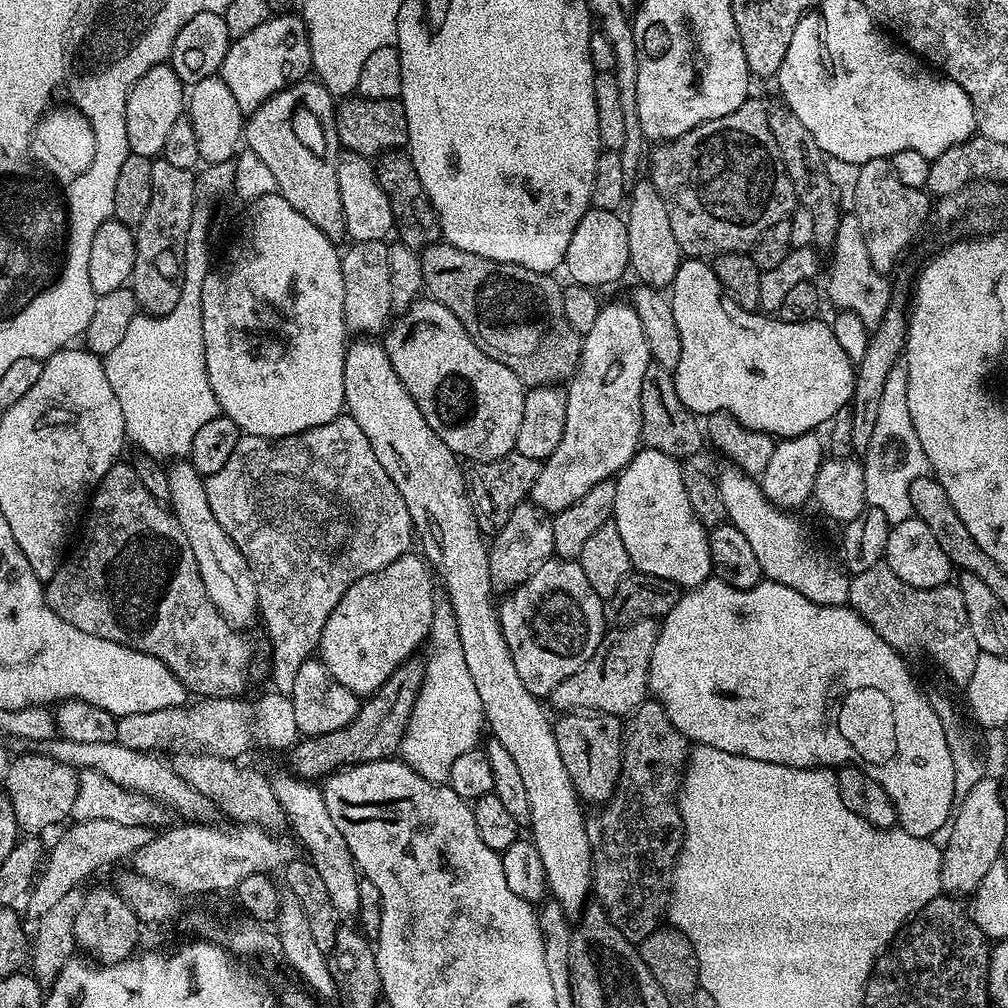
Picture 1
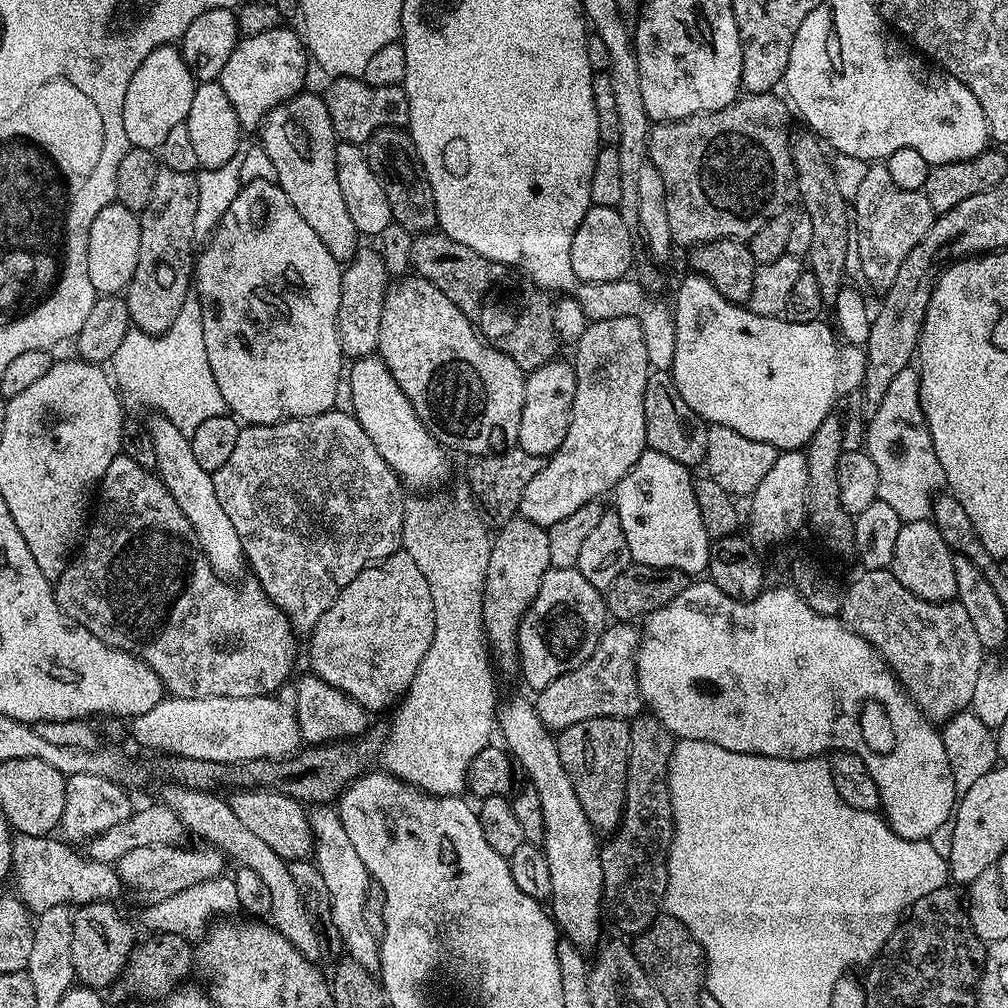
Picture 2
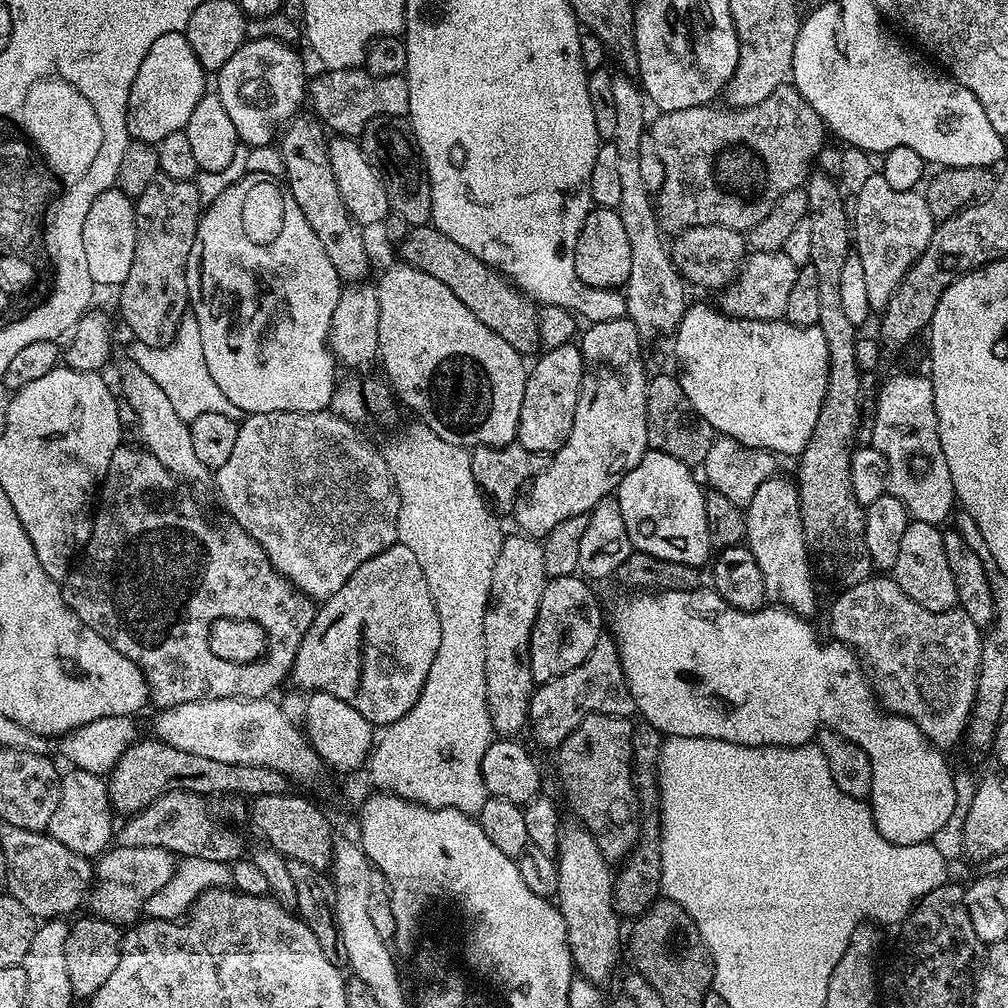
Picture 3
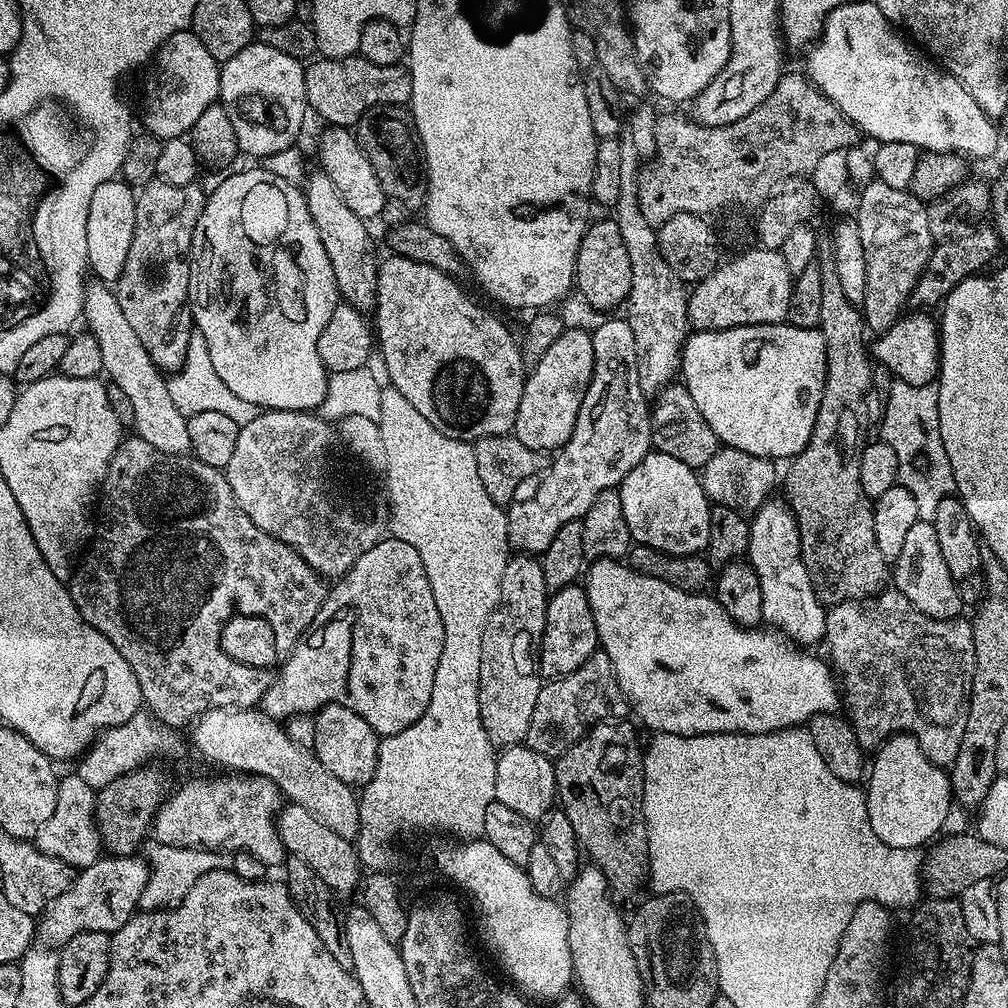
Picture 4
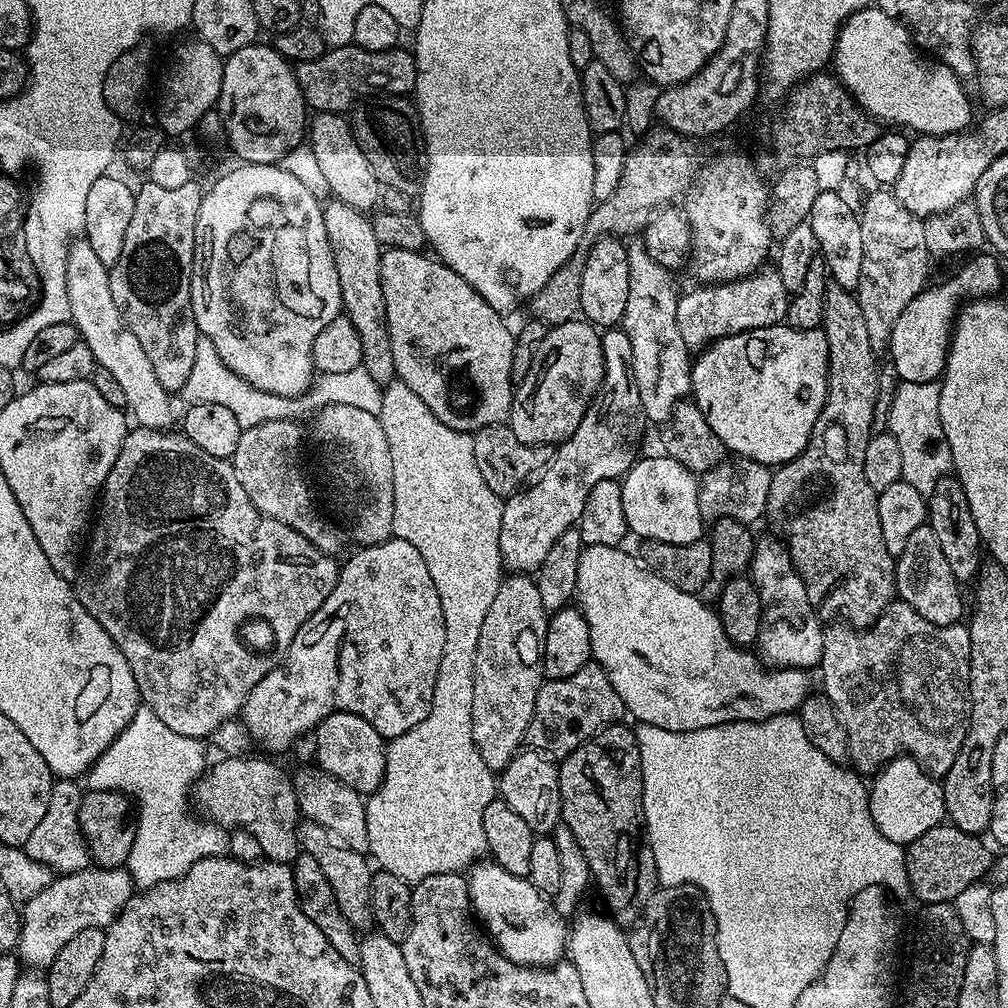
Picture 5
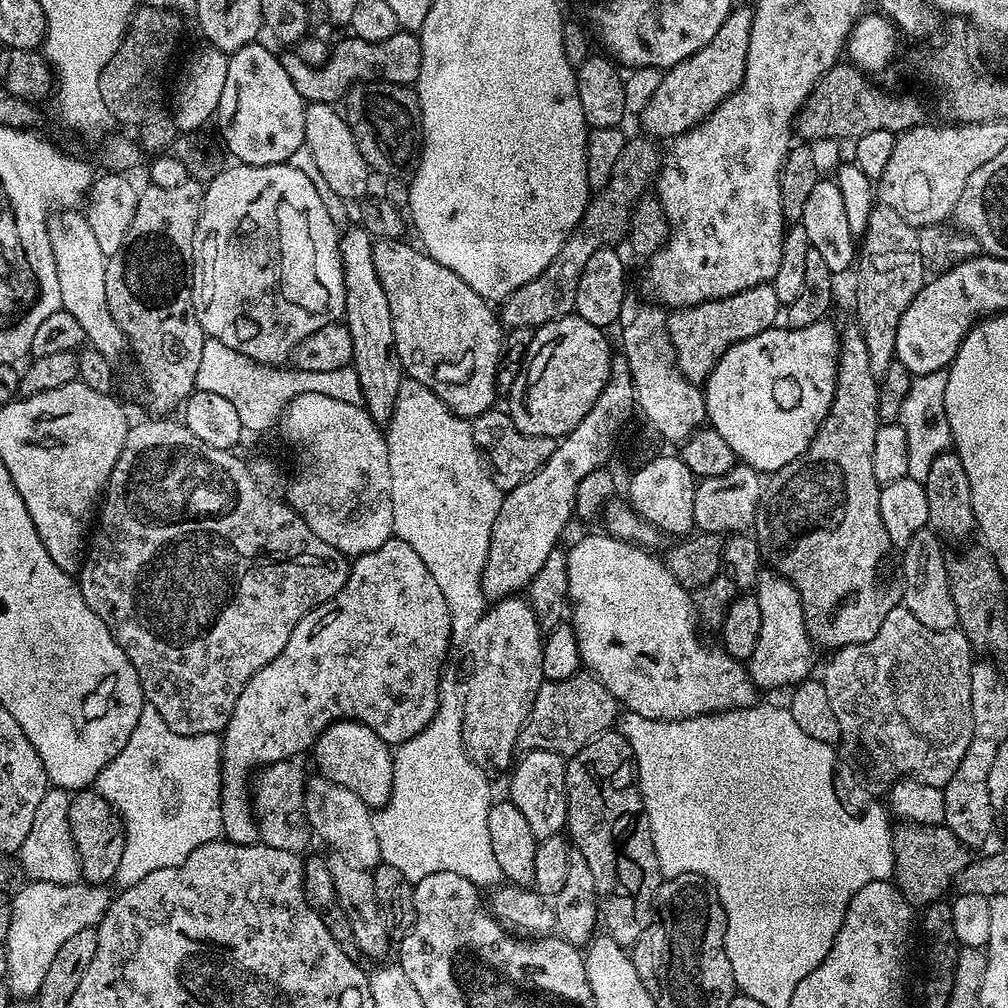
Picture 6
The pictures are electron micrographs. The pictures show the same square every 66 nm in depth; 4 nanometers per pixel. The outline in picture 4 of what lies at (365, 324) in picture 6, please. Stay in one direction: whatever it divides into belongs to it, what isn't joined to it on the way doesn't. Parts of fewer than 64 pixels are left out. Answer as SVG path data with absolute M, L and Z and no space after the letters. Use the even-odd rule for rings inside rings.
M313 172L313 176L311 173L307 177L302 191L310 210L310 218L314 218L314 230L318 230L318 238L322 238L322 247L326 249L326 258L330 258L336 291L342 297L343 303L354 306L362 313L371 313L376 307L380 260L376 256L375 246L372 245L372 236L368 233L369 225L358 218L354 210L349 210L346 202L342 202L342 194L338 194L334 182L330 182L325 172Z

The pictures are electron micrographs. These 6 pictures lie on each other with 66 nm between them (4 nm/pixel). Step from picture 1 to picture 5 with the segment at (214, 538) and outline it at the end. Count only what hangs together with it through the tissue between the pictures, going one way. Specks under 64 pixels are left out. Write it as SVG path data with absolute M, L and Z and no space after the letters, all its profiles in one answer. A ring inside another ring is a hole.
M83 238L72 241L66 258L66 294L70 302L68 311L71 323L76 325L79 339L90 346L90 354L94 354L97 365L105 368L111 377L119 383L119 388L126 394L127 411L132 411L131 419L141 428L159 428L168 430L172 424L172 404L170 394L158 382L158 374L154 374L154 366L150 358L146 358L146 350L142 350L142 342L134 338L134 330L130 330L124 322L120 307L116 305L114 294L110 294L109 265L104 264L98 254L94 254L90 242Z

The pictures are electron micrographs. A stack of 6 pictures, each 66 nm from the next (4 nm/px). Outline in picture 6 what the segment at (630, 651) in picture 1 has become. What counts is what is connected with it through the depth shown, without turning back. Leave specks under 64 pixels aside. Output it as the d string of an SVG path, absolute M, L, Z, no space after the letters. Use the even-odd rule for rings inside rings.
M587 670L574 673L565 680L545 680L534 698L534 706L526 718L516 743L521 753L535 748L563 750L571 754L582 750L596 736L609 731L617 723L618 705L614 694Z

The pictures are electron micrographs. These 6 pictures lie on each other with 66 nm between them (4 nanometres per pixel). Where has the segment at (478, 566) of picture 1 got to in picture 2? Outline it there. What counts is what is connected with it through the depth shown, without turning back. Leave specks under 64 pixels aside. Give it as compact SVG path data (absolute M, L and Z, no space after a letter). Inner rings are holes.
M379 354L361 356L351 364L352 369L346 372L346 392L348 388L352 399L350 411L362 430L366 430L366 438L374 442L378 454L386 458L405 489L434 487L448 472L449 453L444 445L436 441L422 418L418 418L410 398L402 394L402 386L394 382L394 374L390 374ZM531 699L508 700L505 702L505 704L503 701L503 703L501 703L498 708L498 732L499 732L499 735L501 734L504 735L504 741L502 741L503 747L507 749L507 751L510 753L513 761L515 761L515 763L518 765L519 771L521 768L521 770L524 771L525 774L528 775L530 779L532 779L532 780L529 780L530 786L534 790L538 790L538 799L542 801L542 822L544 823L544 843L542 847L544 849L544 853L546 854L546 862L547 864L550 865L550 890L552 891L552 899L550 901L550 915L552 919L556 921L559 931L562 933L563 939L572 941L573 946L581 950L589 950L588 948L592 948L592 947L593 947L592 949L595 949L597 945L601 943L601 940L602 940L602 937L600 937L600 912L602 916L602 909L604 908L604 879L602 878L602 858L600 857L601 841L599 839L596 840L596 836L598 837L597 829L593 828L592 823L590 822L590 818L586 818L586 810L582 810L582 802L578 802L578 794L574 794L574 786L570 782L570 774L566 774L566 766L562 762L562 758L558 758L558 746L556 745L556 736L554 735L554 733L550 731L550 729L548 729L546 725L544 725L544 723L542 722L542 718L538 718L538 714L536 713L536 705L535 703L533 703Z

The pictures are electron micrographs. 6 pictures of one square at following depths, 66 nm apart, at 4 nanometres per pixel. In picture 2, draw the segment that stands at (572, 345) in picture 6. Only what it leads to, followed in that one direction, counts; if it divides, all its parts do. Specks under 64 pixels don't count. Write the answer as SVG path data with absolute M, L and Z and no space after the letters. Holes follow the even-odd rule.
M563 358L546 362L546 366L535 368L524 378L524 397L522 398L522 422L518 422L518 438L516 444L526 454L553 456L562 446L566 438L566 430L570 430L572 407L576 393L576 370Z

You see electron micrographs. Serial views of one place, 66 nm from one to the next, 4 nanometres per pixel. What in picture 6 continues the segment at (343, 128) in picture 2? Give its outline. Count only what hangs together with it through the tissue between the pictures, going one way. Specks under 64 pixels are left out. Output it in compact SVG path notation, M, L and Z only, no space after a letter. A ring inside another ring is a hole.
M401 30L392 35L389 40L382 42L366 42L351 34L345 36L345 40L334 44L334 51L321 68L307 65L294 50L284 50L279 53L282 70L286 70L294 90L298 90L298 94L305 102L336 104L343 101L353 84L377 78L389 80L391 84L415 85L422 66L420 37L415 31Z

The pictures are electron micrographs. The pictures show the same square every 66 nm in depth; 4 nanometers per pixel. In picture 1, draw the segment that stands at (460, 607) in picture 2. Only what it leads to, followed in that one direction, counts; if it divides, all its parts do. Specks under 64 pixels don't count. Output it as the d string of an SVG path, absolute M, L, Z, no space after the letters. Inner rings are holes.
M446 598L436 600L436 609L432 612L432 625L428 631L428 640L432 649L424 660L424 677L418 690L418 698L414 702L414 710L410 714L410 722L406 726L406 734L400 743L399 759L410 766L422 778L432 784L443 784L450 774L450 766L454 766L462 754L473 751L480 740L480 731L485 731L484 707L478 689L474 686L474 678L470 678L470 669L466 666L466 654L462 650L462 638L458 634L458 622L454 618L454 610Z

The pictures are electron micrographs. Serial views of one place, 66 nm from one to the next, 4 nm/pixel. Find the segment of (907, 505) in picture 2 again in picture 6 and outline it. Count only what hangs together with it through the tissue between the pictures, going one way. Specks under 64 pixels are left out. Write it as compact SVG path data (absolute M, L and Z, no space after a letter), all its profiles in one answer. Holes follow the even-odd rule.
M947 371L922 374L915 377L906 394L906 402L902 402L898 423L906 430L906 466L910 478L924 481L930 474L930 466L934 466L934 458L952 448L952 431L946 418L946 382Z

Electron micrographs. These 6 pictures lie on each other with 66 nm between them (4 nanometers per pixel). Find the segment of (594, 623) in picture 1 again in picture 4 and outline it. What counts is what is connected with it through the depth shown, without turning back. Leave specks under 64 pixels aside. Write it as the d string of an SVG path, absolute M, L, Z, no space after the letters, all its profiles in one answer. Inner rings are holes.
M575 583L555 589L548 598L544 633L538 645L538 667L541 677L555 678L570 674L578 670L578 666L582 666L582 662L586 662L586 658L590 658L590 654L596 651L598 641L594 614L590 610L590 602L583 587Z

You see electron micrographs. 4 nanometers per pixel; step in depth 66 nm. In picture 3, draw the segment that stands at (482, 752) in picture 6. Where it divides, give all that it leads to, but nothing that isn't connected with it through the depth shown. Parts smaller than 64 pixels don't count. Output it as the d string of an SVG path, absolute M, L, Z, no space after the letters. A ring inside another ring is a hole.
M505 535L502 550L498 550L498 562L494 562L494 578L490 582L488 613L484 619L486 702L493 733L504 738L525 731L528 722L528 707L534 691L528 647L544 586L550 579L542 563L543 543L535 536L515 535Z

